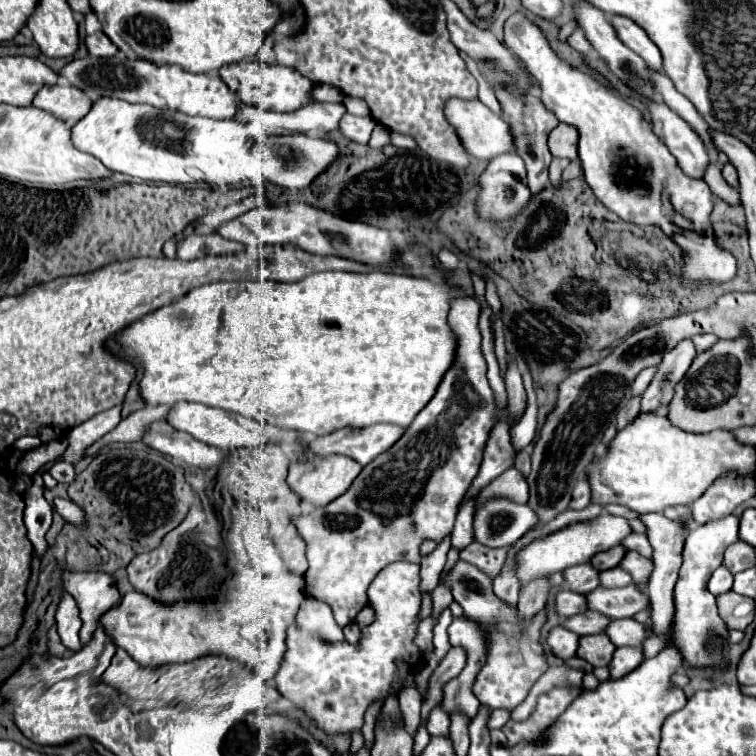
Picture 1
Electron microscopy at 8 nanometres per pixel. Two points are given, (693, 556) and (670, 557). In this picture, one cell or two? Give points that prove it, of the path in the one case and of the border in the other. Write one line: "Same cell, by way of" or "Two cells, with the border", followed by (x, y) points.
Two cells, with the border (670, 637), (675, 614), (674, 588), (683, 562), (682, 552), (688, 530)

